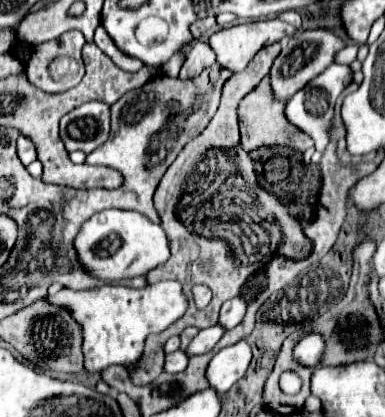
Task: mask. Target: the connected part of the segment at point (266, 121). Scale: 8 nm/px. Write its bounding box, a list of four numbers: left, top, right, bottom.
[238,76,314,152]

